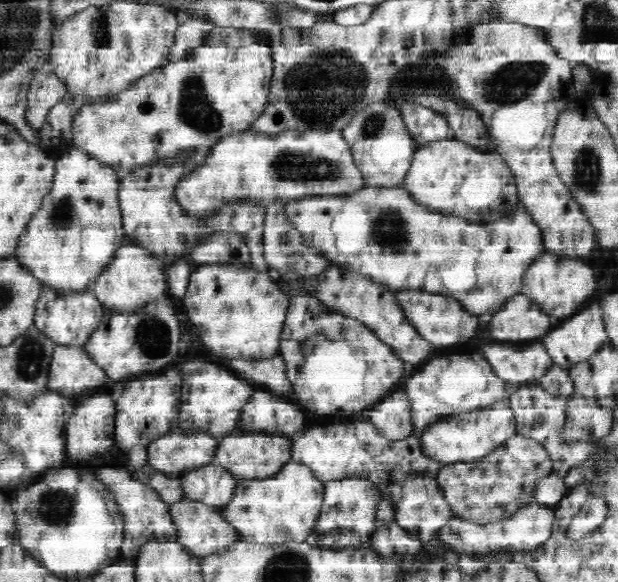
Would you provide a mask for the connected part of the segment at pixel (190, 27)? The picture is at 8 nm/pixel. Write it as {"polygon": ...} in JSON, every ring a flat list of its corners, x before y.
{"polygon":[[187,18,187,21,179,21,175,33,174,44,171,46,169,61,179,61,185,57,196,45,199,45,215,29,215,24,210,21,203,21,199,18]]}

